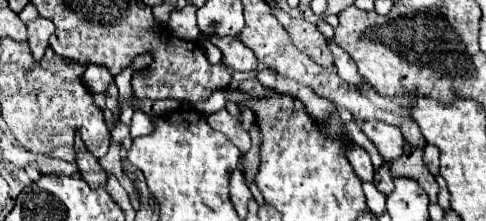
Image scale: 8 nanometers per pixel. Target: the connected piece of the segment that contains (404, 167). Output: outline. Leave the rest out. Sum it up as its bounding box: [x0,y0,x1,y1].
[390,145,440,203]

